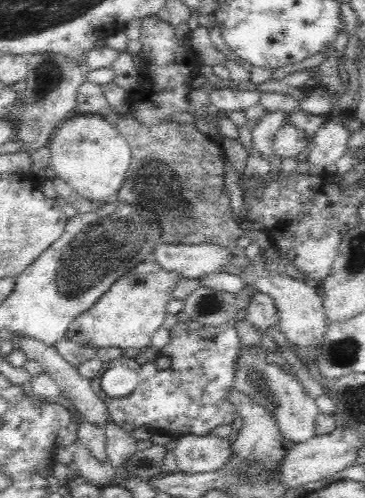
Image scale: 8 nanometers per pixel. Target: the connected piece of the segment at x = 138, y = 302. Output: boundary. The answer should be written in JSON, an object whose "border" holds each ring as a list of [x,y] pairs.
{"border":[[[156,260],[141,262],[124,274],[94,306],[76,316],[69,324],[65,338],[95,349],[146,349],[151,344],[150,337],[164,322],[166,306],[180,279],[180,275],[163,269]]]}

